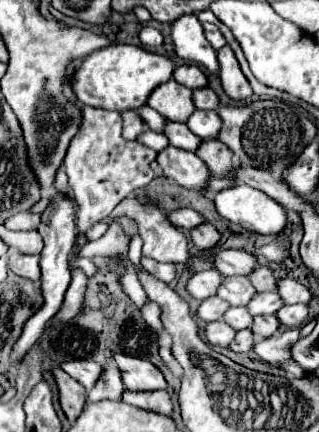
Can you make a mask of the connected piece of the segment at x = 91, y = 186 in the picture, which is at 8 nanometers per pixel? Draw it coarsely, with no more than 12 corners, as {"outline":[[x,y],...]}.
{"outline":[[82,105],[64,157],[78,201],[78,241],[116,203],[154,179],[156,151],[126,141],[116,111]]}

